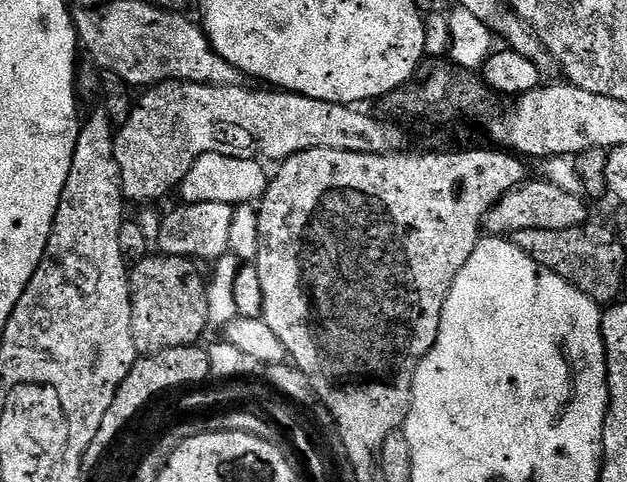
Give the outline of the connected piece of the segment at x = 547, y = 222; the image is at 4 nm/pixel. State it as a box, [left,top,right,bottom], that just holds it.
[484,179,587,237]

